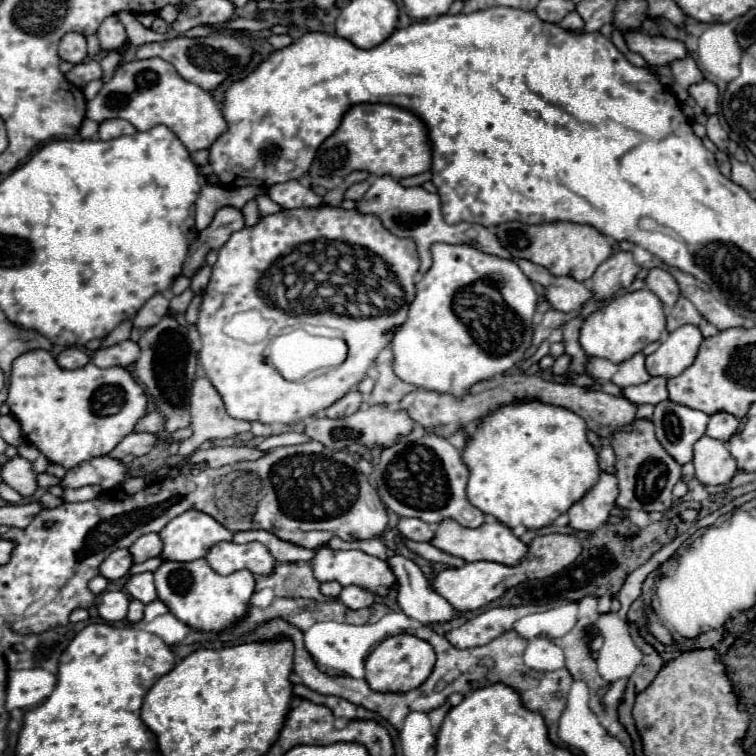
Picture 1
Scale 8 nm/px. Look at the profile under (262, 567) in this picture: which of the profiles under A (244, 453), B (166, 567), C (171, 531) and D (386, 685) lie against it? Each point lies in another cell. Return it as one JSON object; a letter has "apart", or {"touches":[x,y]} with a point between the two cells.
{"A":"apart","B":{"touches":[231,572]},"C":{"touches":[216,544]},"D":"apart"}

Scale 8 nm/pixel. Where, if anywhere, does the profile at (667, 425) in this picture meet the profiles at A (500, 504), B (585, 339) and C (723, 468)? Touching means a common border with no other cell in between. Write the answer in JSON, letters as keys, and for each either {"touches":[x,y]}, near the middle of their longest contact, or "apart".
{"A":"apart","B":"apart","C":{"touches":[694,445]}}

